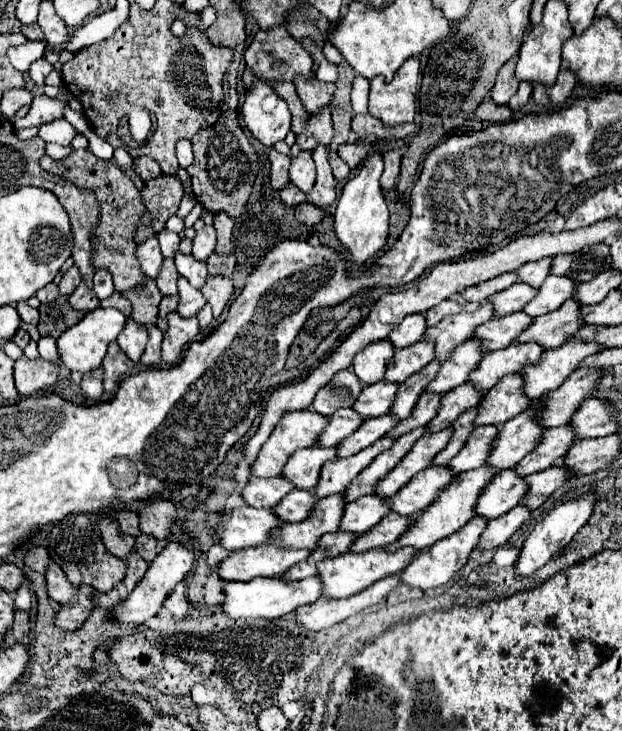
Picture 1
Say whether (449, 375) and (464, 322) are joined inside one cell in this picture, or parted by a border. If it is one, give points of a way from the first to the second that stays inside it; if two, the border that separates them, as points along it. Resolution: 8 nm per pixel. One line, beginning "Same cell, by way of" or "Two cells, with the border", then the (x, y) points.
Two cells, with the border (441, 363), (449, 360), (457, 347), (461, 347), (468, 340), (475, 338)

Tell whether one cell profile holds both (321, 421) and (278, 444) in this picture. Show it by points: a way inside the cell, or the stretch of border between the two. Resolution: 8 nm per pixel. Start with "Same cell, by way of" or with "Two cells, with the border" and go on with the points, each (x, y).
Same cell, by way of (294, 428)

